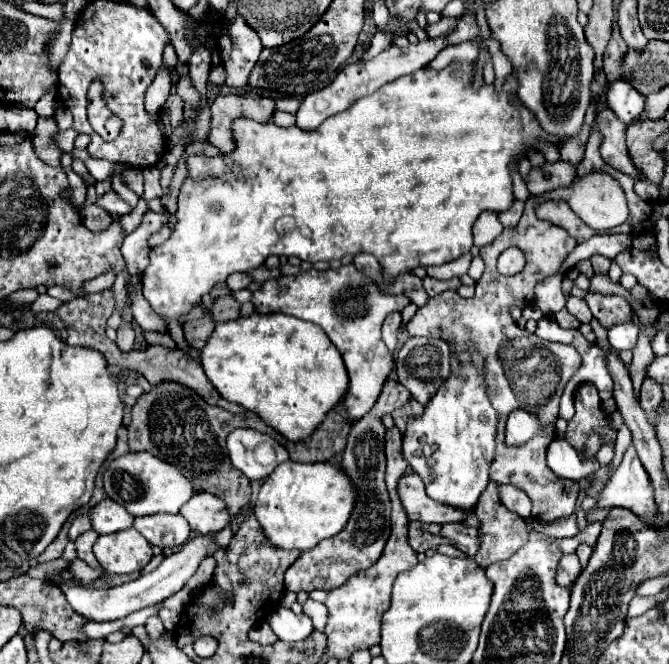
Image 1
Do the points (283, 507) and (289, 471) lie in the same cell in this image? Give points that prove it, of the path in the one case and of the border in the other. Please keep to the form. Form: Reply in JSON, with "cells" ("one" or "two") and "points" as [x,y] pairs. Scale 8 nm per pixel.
{"cells":"one","points":[[281,489]]}

